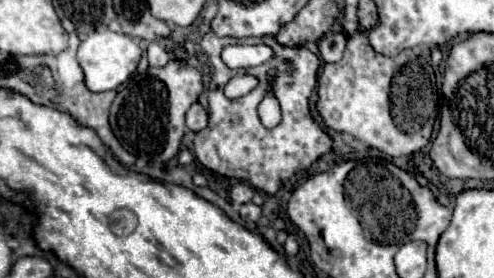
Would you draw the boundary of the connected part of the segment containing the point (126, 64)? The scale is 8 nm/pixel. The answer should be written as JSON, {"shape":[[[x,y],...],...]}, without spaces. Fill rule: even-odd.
{"shape":[[[97,30],[89,34],[77,48],[77,62],[83,68],[85,86],[91,92],[115,90],[135,72],[139,58],[141,58],[141,48],[137,46],[137,40],[123,32],[111,32],[111,30]]]}

